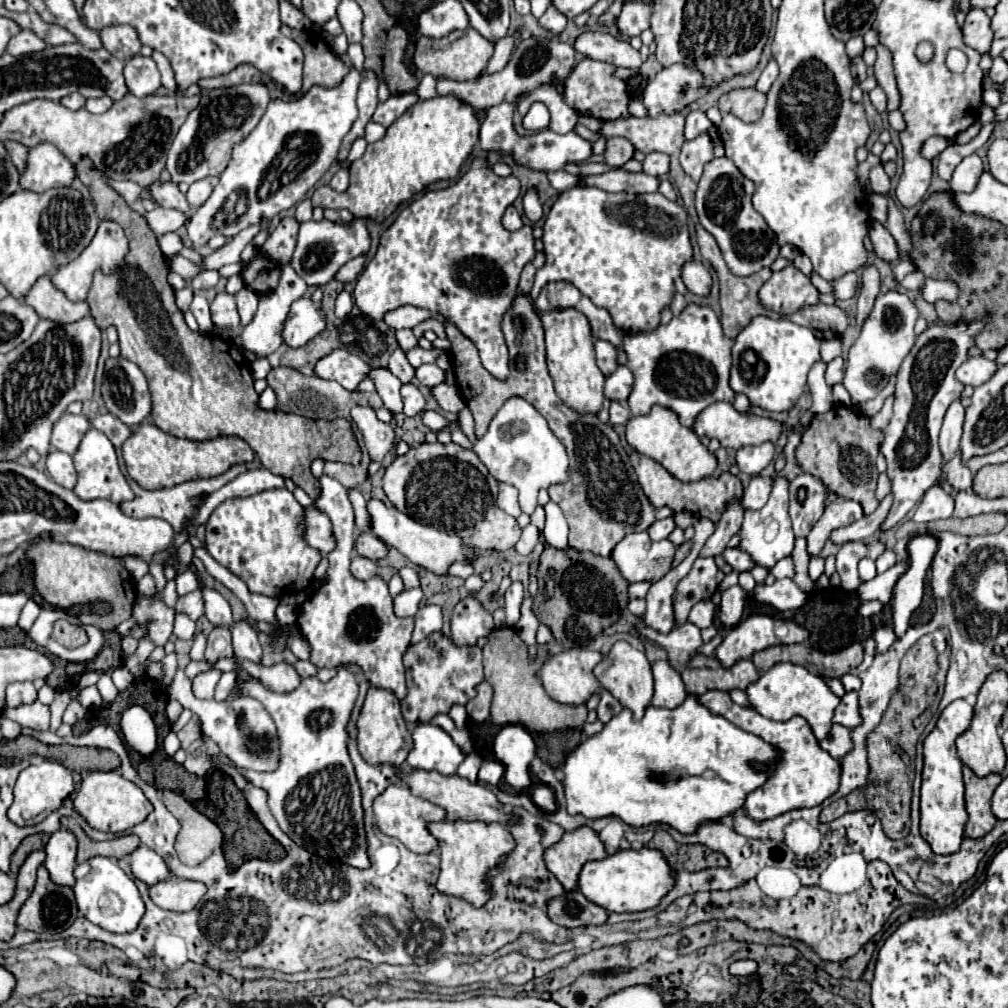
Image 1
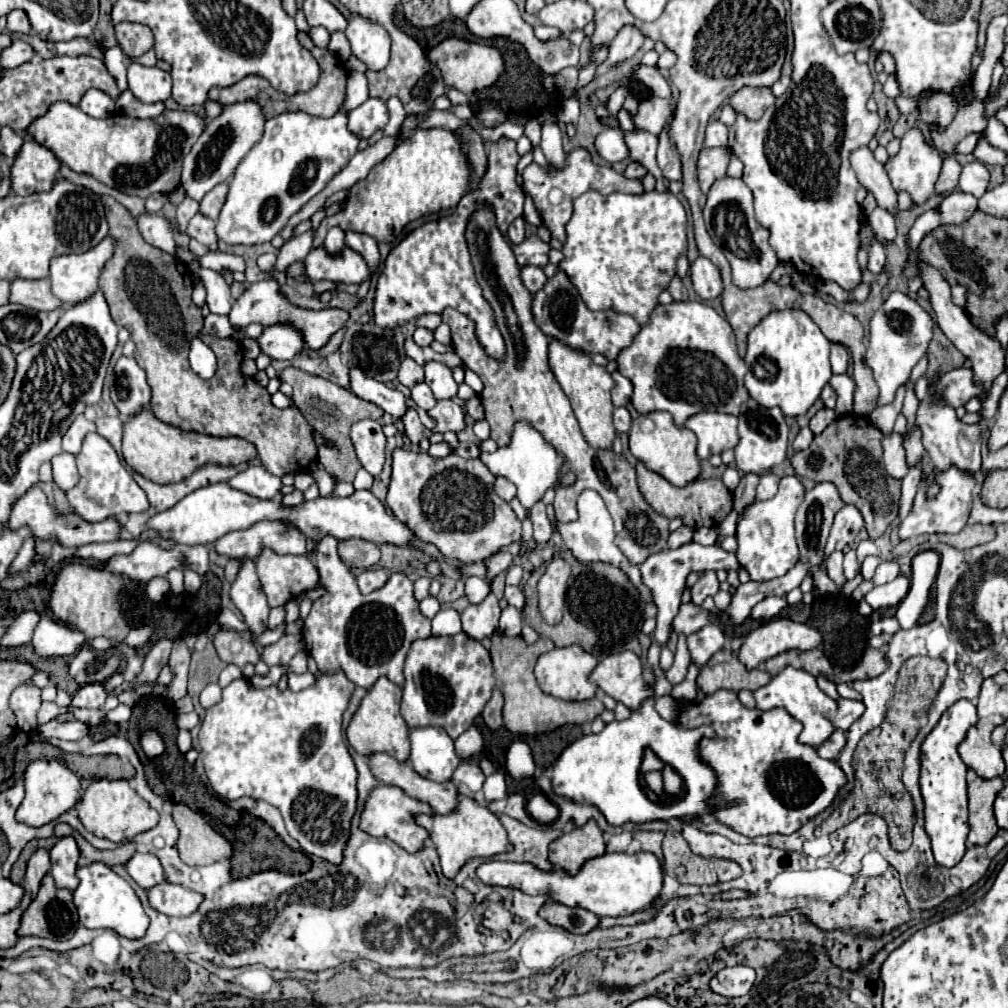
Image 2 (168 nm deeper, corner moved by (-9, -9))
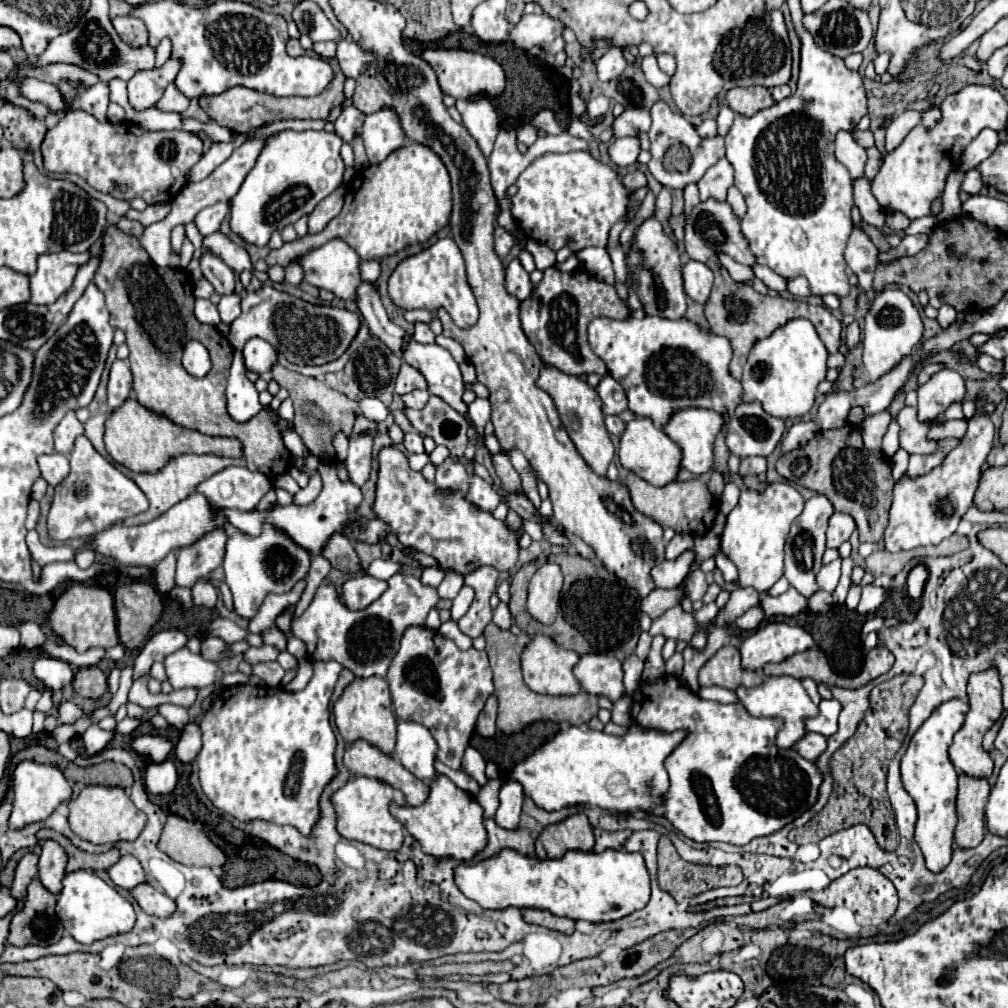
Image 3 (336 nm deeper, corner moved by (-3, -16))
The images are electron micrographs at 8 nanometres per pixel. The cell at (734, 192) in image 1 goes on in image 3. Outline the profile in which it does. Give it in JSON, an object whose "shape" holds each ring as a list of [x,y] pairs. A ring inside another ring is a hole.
{"shape":[[[709,198],[693,208],[693,222],[697,236],[717,254],[727,254],[735,262],[755,266],[755,254],[741,232],[741,220],[727,202]]]}

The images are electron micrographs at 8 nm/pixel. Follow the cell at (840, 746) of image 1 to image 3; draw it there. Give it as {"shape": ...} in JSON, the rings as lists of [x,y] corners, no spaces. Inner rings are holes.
{"shape":[[[807,732],[805,738],[801,738],[797,744],[795,744],[795,750],[805,758],[805,760],[811,760],[815,762],[827,748],[827,738],[821,736],[821,734],[813,734],[813,732]]]}

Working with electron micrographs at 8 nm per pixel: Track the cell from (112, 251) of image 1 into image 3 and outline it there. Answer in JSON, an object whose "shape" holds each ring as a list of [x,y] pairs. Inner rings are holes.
{"shape":[[[57,252],[39,256],[37,272],[31,276],[31,302],[33,304],[53,304],[59,296],[63,296],[81,266],[91,260],[91,254],[73,254],[73,252]]]}

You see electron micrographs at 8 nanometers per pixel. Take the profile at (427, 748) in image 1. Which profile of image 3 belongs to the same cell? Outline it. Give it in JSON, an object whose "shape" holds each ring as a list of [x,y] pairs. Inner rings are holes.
{"shape":[[[417,722],[397,724],[397,746],[393,758],[423,782],[431,782],[437,776],[437,742],[433,734]]]}

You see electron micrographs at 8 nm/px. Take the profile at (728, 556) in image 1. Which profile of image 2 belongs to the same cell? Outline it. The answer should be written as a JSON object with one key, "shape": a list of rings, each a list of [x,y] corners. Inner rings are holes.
{"shape":[[[687,543],[679,549],[665,549],[661,553],[655,553],[651,555],[639,569],[641,569],[641,575],[643,575],[643,583],[653,591],[653,597],[655,597],[655,605],[657,605],[657,631],[655,631],[655,637],[651,641],[651,647],[647,651],[647,663],[651,665],[655,673],[655,697],[661,697],[665,694],[669,694],[672,691],[673,686],[667,681],[664,671],[659,667],[659,651],[667,641],[669,641],[669,635],[671,635],[672,621],[677,615],[679,606],[682,602],[683,587],[685,587],[685,579],[691,571],[707,571],[707,569],[739,569],[739,561],[735,557],[735,553],[727,553],[725,549],[717,547],[717,545],[711,545],[711,547],[705,547],[705,545],[699,545],[699,543]]]}

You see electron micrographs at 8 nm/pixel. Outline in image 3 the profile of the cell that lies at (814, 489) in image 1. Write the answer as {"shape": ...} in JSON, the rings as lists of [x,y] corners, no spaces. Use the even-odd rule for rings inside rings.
{"shape":[[[815,494],[813,498],[809,498],[805,502],[805,510],[797,516],[797,520],[791,526],[791,532],[787,536],[787,544],[785,544],[785,576],[791,582],[791,586],[795,590],[799,590],[805,598],[811,598],[817,590],[819,584],[817,574],[821,570],[821,558],[825,552],[825,530],[827,530],[827,520],[831,518],[831,514],[835,512],[833,504],[823,496],[823,494]]]}

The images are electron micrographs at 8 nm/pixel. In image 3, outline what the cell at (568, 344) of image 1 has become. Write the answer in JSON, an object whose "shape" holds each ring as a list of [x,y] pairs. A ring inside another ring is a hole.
{"shape":[[[543,364],[537,386],[543,388],[553,398],[557,412],[561,416],[561,422],[563,422],[569,438],[573,440],[575,448],[579,450],[579,454],[585,458],[585,462],[593,468],[593,472],[597,472],[599,476],[605,476],[607,466],[615,454],[615,448],[613,448],[613,442],[611,442],[609,432],[605,428],[605,422],[603,422],[603,418],[605,418],[601,412],[603,402],[601,402],[597,390],[591,388],[579,376],[569,376],[551,364]]]}

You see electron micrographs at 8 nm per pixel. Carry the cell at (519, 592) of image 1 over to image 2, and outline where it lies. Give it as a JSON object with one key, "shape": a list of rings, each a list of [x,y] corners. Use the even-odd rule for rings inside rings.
{"shape":[[[507,585],[507,587],[505,587],[505,599],[507,599],[507,603],[509,603],[509,605],[517,607],[519,611],[523,611],[523,607],[525,607],[525,595],[523,595],[521,587]]]}

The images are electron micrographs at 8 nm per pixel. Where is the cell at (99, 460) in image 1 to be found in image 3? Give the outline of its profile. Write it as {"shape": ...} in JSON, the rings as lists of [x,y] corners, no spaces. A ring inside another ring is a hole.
{"shape":[[[79,436],[75,440],[75,448],[69,454],[69,462],[71,462],[71,472],[57,488],[47,516],[49,536],[53,540],[93,536],[111,528],[115,522],[141,514],[149,508],[149,502],[145,494],[137,488],[137,484],[127,476],[123,476],[111,462],[107,462],[93,448],[93,444],[85,440],[85,436]]]}

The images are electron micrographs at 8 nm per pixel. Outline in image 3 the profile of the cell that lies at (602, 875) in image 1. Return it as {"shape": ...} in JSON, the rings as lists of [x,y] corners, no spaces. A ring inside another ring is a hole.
{"shape":[[[501,850],[497,856],[493,858],[487,858],[483,862],[463,862],[455,868],[455,882],[459,886],[459,890],[475,900],[477,904],[481,904],[483,908],[507,908],[507,906],[517,906],[517,908],[537,908],[537,910],[547,910],[555,916],[567,916],[567,918],[573,918],[573,920],[587,920],[587,922],[595,922],[595,924],[601,924],[601,922],[609,922],[609,920],[619,920],[635,910],[641,910],[645,908],[645,904],[649,902],[649,896],[651,896],[651,888],[649,888],[649,872],[647,872],[647,866],[645,866],[645,860],[641,854],[631,854],[631,852],[623,852],[623,850],[605,850],[601,854],[597,852],[567,852],[561,860],[537,860],[537,858],[529,858],[529,856],[521,856],[517,854],[515,850]]]}

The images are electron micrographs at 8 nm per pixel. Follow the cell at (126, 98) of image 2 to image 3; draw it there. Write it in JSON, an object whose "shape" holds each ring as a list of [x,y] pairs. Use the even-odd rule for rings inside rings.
{"shape":[[[171,84],[155,108],[161,112],[183,112],[187,106],[189,106],[189,100],[181,96],[181,92],[177,92],[177,88]]]}

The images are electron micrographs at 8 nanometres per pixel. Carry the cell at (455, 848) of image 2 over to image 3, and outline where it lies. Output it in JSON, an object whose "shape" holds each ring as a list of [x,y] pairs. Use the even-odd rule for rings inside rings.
{"shape":[[[437,776],[431,784],[431,792],[429,798],[425,800],[425,804],[413,808],[413,806],[397,806],[391,804],[391,814],[403,824],[403,828],[421,844],[423,852],[435,858],[455,858],[461,862],[471,862],[475,858],[475,854],[479,854],[485,846],[487,846],[487,830],[483,824],[483,808],[477,804],[477,800],[469,794],[465,794],[463,790],[459,790],[447,776]]]}

